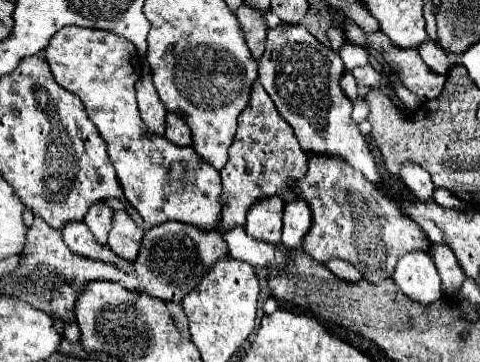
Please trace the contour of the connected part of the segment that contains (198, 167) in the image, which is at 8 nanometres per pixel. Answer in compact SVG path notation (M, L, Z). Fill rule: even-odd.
M67 26L47 44L45 60L55 80L81 98L91 122L107 142L107 154L117 170L125 198L139 210L149 226L171 220L203 230L217 226L221 214L219 172L199 158L193 146L171 144L165 136L155 136L147 130L135 102L135 82L141 78L141 60L127 38L107 30Z

